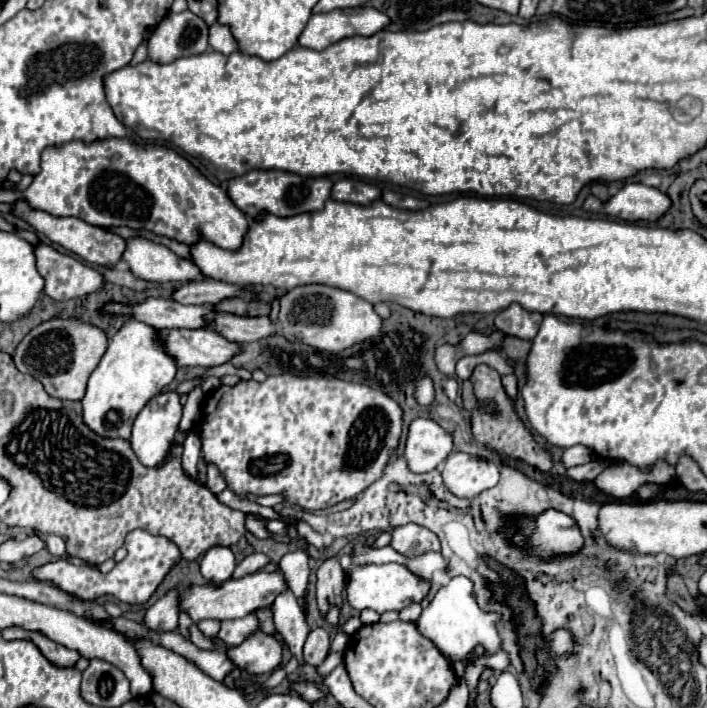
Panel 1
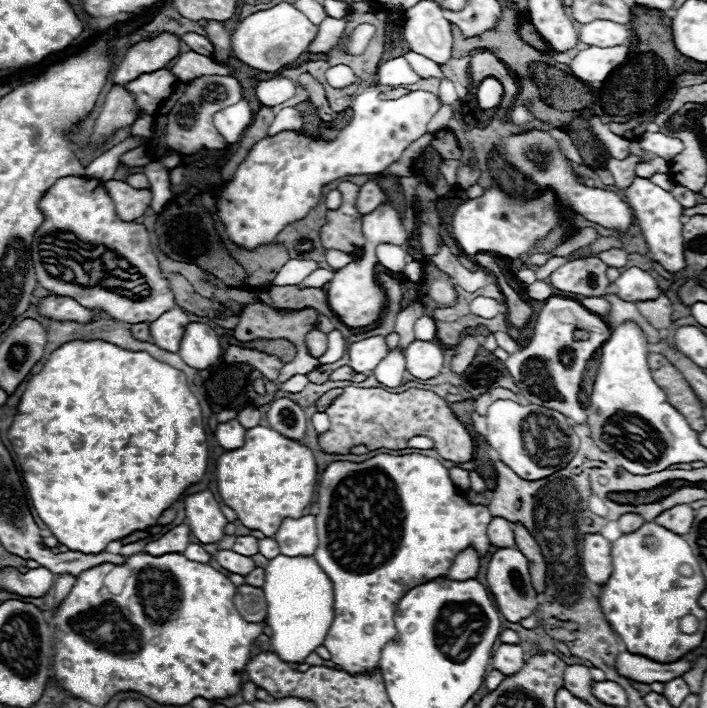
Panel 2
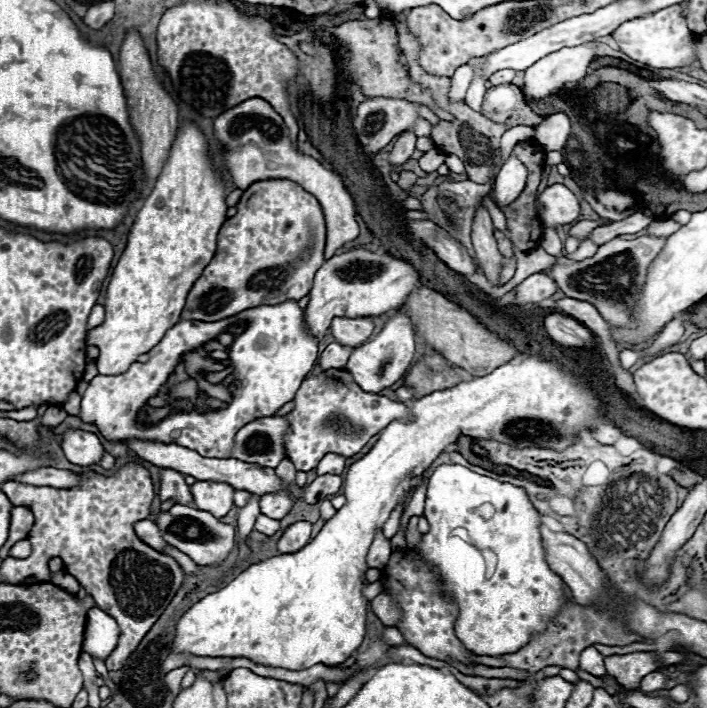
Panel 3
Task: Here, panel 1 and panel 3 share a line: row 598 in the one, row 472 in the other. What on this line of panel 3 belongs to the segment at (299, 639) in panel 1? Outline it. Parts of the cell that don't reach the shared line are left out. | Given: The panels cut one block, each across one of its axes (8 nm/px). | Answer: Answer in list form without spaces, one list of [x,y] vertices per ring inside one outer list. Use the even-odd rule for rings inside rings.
[[[284,458],[284,460],[278,464],[276,474],[278,474],[278,478],[282,478],[282,482],[284,482],[284,484],[294,484],[296,468],[294,468],[294,464],[292,464],[288,458]]]

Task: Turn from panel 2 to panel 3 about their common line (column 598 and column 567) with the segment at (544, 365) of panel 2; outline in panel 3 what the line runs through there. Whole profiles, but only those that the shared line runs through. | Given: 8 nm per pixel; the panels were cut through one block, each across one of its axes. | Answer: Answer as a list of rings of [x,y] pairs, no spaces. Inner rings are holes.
[[[550,314],[544,320],[544,328],[554,342],[566,348],[590,348],[594,344],[594,336],[590,334],[590,330],[586,330],[570,316]]]

